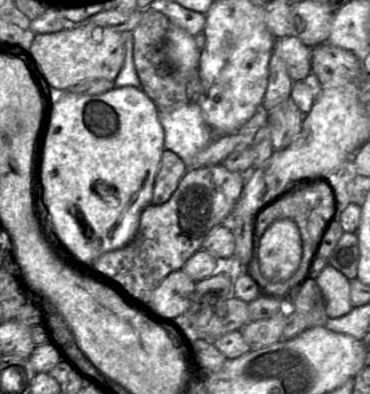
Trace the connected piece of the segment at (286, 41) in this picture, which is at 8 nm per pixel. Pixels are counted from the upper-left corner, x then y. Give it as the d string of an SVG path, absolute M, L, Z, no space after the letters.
M296 36L276 39L274 48L285 62L293 82L304 81L311 75L311 48L302 43Z

